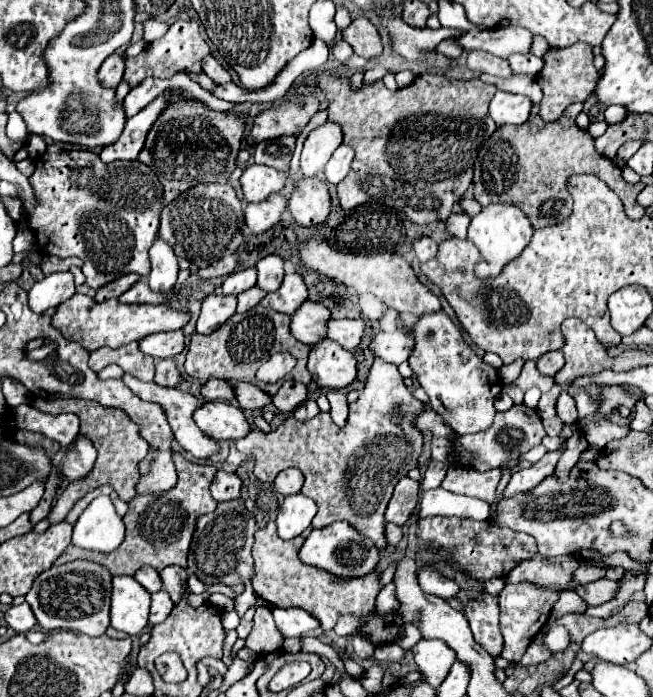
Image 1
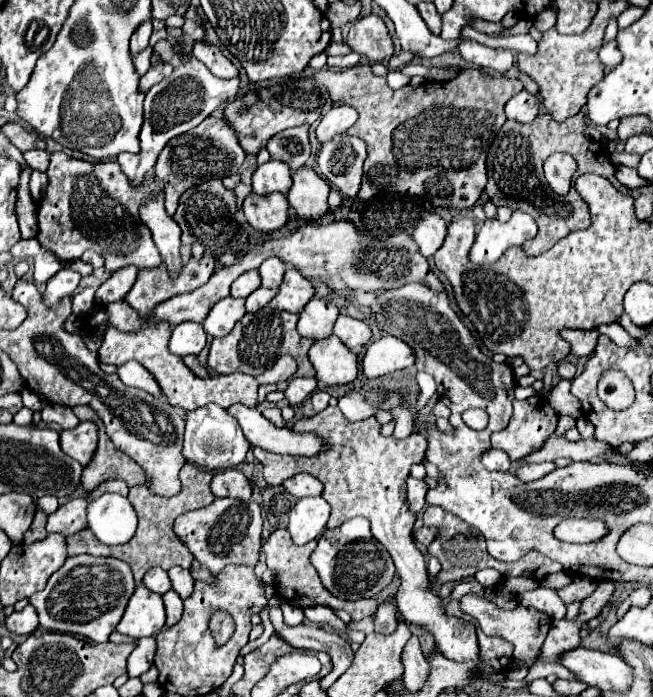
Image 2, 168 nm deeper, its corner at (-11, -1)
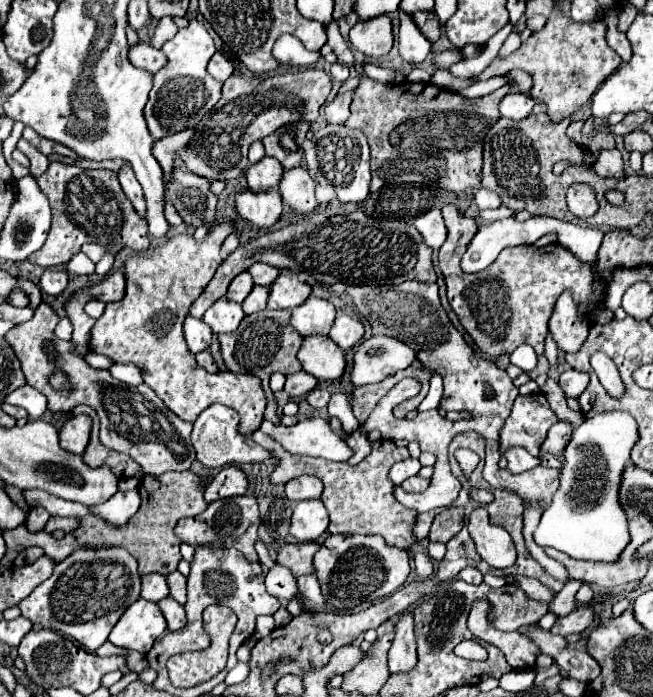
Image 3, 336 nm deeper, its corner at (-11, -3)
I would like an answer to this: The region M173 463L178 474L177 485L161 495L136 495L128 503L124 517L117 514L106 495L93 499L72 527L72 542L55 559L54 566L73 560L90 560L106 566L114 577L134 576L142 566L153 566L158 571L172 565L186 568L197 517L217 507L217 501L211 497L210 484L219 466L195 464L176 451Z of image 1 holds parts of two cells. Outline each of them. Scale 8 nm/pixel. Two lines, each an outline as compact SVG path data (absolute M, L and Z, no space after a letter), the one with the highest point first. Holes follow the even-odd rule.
M173 452L173 463L178 474L177 485L161 495L136 495L128 503L128 512L122 517L126 527L123 542L113 552L98 552L74 546L72 542L55 559L54 566L62 566L73 560L90 560L106 566L115 576L134 576L142 566L153 566L155 570L176 565L186 568L188 551L192 542L198 516L213 512L217 501L211 497L210 484L218 472L215 463L195 464L182 454Z
M97 496L72 527L72 544L98 552L113 552L123 542L126 527L111 499Z

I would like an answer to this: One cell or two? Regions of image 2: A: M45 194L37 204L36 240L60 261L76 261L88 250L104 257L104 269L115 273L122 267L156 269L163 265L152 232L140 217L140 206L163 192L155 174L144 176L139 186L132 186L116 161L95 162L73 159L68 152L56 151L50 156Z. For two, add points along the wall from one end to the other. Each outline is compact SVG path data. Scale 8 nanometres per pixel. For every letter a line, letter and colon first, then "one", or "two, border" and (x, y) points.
A: one

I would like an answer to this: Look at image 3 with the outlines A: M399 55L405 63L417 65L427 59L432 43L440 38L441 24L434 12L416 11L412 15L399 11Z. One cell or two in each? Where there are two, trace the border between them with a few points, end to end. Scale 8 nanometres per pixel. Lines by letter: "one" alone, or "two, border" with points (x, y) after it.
A: two, border (412, 15), (411, 18), (417, 28), (431, 43)

